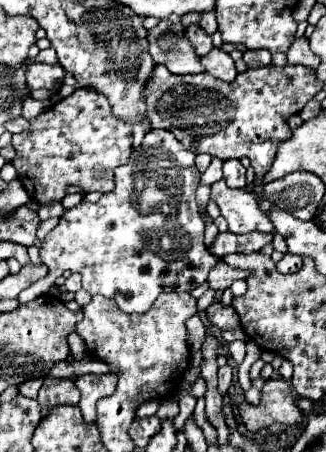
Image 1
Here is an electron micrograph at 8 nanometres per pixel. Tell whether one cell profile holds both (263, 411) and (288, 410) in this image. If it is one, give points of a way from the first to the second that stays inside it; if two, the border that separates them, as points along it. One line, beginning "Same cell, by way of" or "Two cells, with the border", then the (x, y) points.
Same cell, by way of (275, 407)

